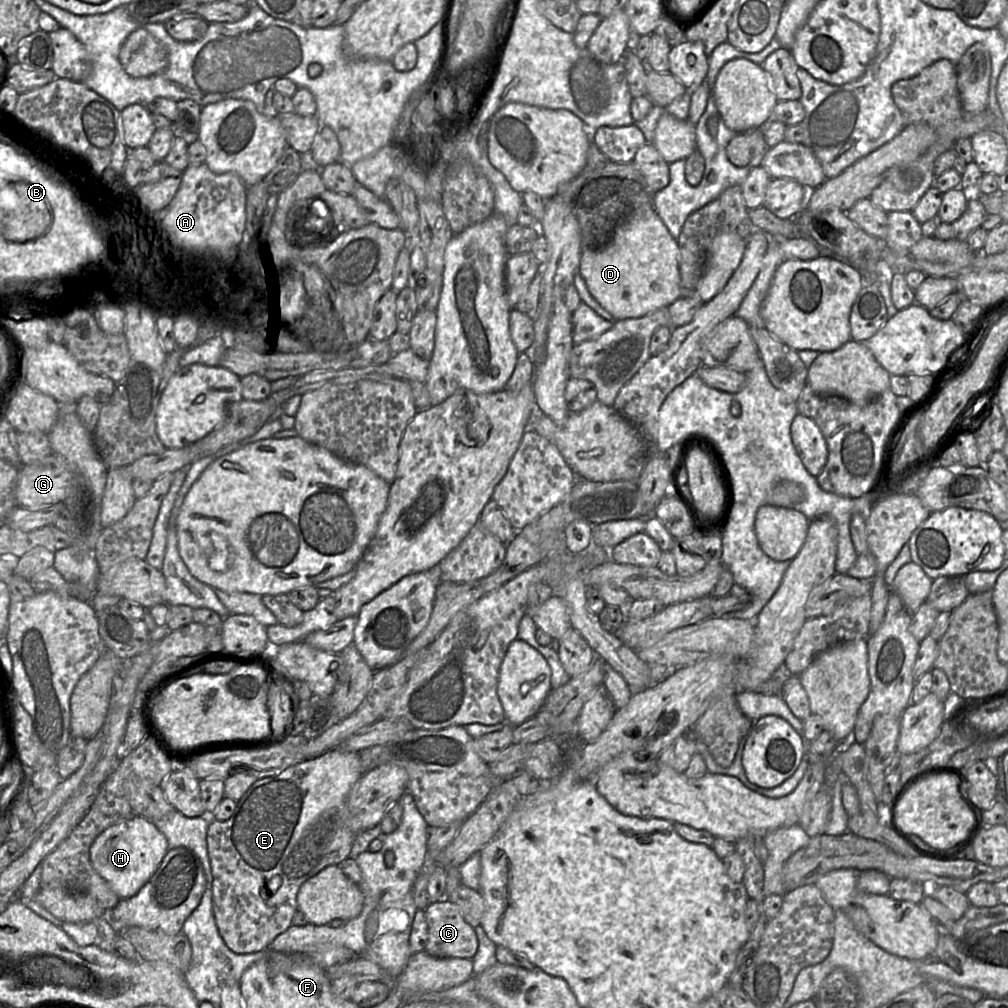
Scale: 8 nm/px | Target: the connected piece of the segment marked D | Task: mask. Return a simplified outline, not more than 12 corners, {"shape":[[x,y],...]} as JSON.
{"shape":[[649,202],[579,273],[615,320],[682,297],[677,240]]}

